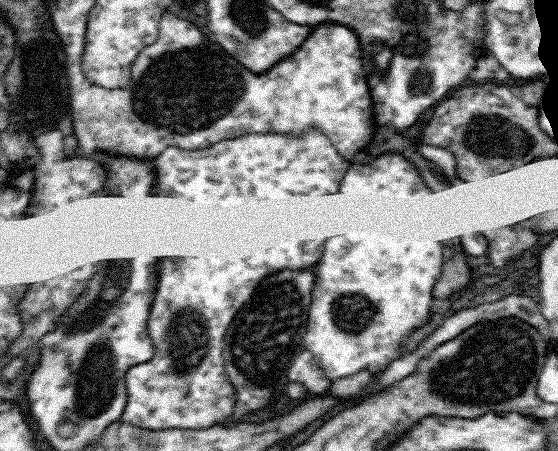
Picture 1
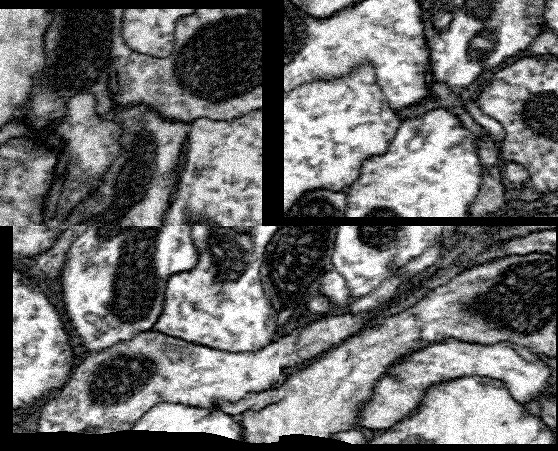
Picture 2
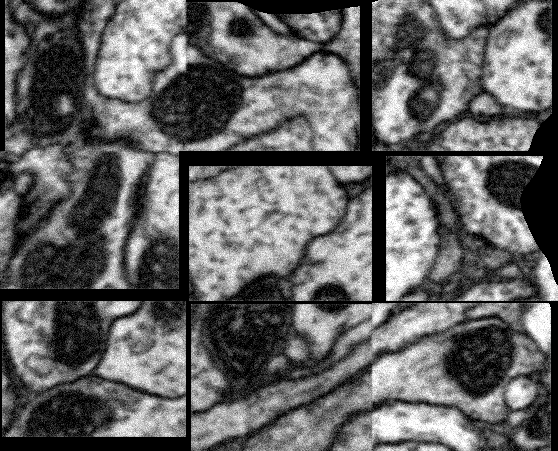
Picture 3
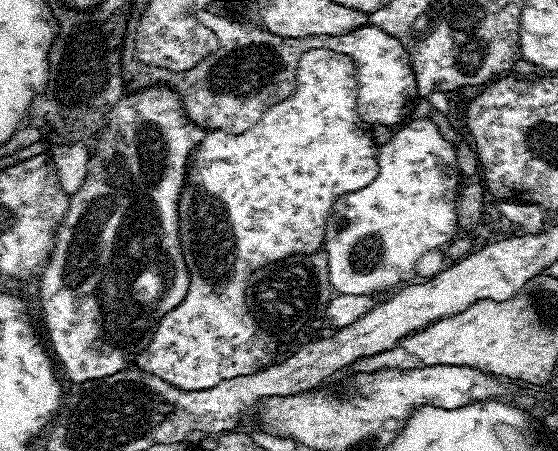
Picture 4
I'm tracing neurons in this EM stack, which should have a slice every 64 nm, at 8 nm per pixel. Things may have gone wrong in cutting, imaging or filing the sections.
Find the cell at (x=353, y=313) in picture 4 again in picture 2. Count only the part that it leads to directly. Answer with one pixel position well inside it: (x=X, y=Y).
(x=333, y=287)

